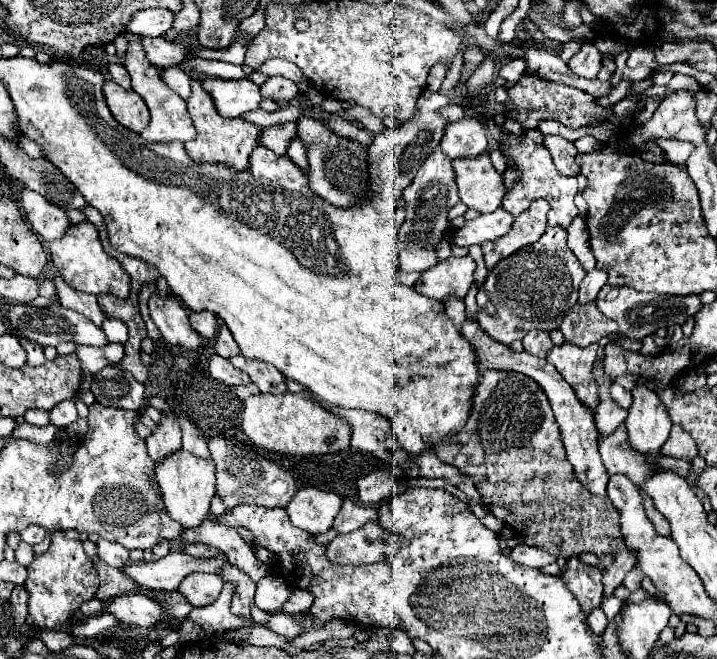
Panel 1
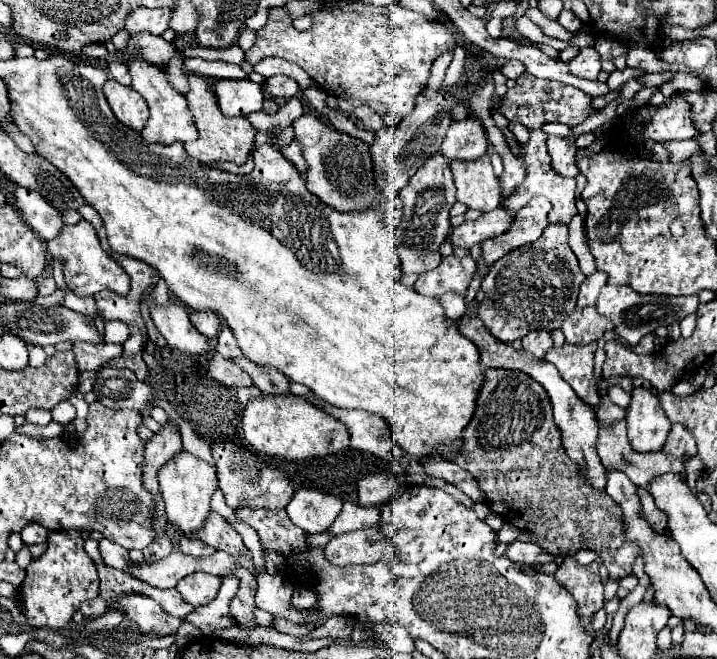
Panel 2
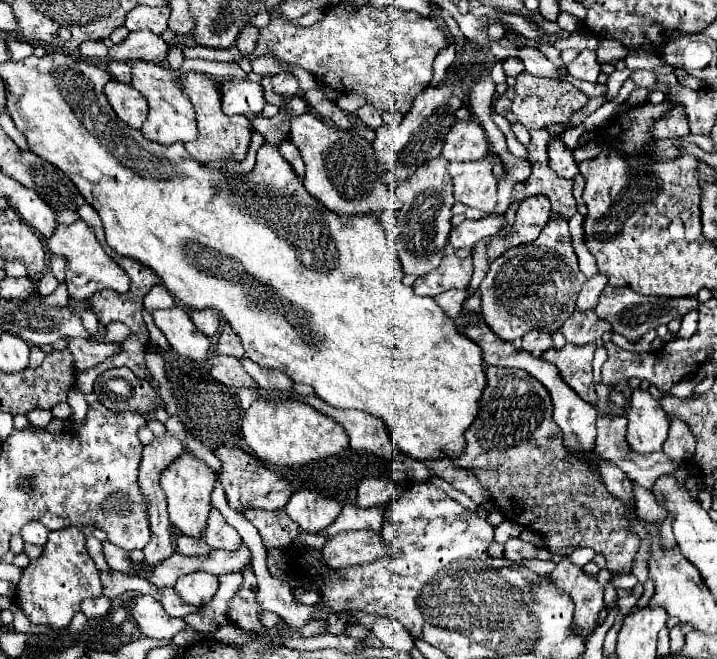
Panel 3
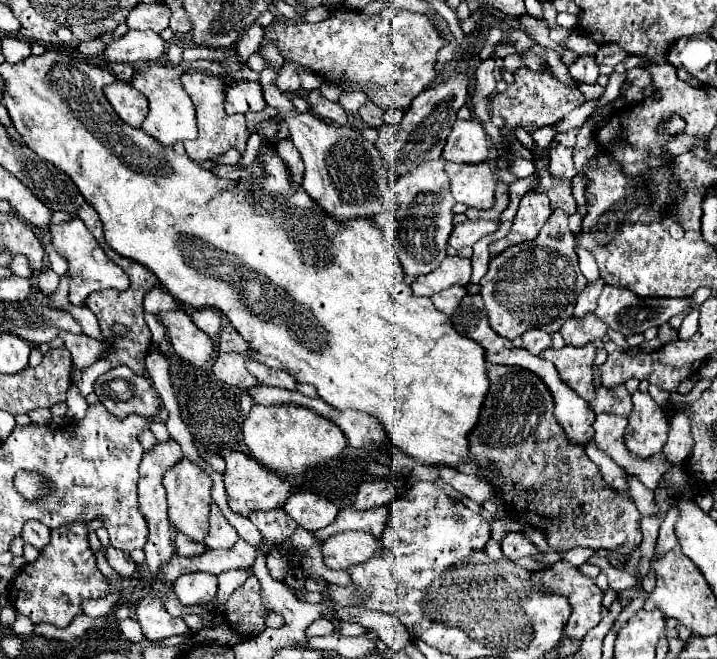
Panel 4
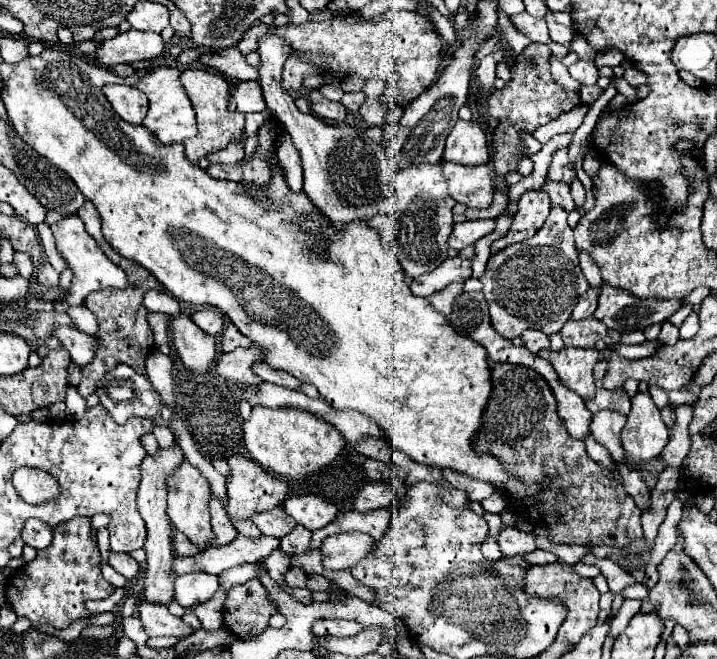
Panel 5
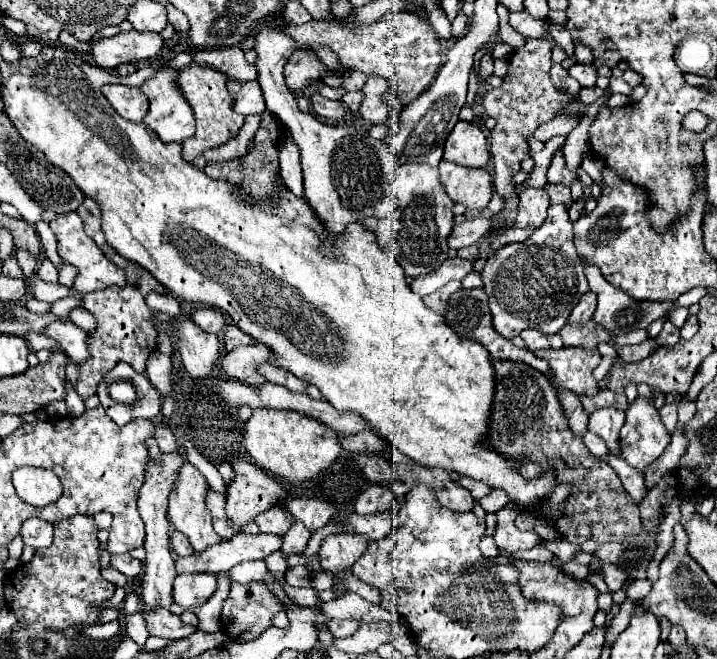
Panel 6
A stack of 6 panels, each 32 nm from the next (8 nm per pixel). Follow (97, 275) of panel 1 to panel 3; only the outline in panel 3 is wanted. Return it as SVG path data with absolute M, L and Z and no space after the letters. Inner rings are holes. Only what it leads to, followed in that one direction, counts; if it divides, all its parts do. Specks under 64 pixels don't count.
M78 220L70 226L60 224L56 228L54 236L48 240L48 250L66 260L66 286L68 286L68 292L72 298L86 300L104 288L116 290L120 294L128 292L128 286L130 286L128 274L102 250L100 242L96 240L94 232L88 228L88 224L84 220Z

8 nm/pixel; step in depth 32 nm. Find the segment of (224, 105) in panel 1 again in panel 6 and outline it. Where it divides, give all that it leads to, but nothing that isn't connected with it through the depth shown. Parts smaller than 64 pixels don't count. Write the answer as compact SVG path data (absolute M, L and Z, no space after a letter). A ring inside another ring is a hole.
M244 82L240 92L236 94L236 98L232 100L232 108L240 114L260 114L266 110L264 98L262 98L262 90L260 84L254 82Z

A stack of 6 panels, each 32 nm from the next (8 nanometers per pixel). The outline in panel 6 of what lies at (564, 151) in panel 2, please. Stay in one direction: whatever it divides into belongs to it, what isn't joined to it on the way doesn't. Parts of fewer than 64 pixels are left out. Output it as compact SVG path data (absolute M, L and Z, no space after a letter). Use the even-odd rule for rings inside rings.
M558 150L558 152L554 154L554 158L552 158L550 168L548 168L548 182L550 182L550 184L566 184L566 186L570 186L574 180L576 180L576 174L566 168L564 152Z

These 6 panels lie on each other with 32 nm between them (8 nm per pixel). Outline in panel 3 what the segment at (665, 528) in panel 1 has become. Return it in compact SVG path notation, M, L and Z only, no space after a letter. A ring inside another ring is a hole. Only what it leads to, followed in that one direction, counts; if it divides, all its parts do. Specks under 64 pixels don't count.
M634 484L634 496L636 496L638 516L642 520L646 520L646 522L652 522L652 524L662 526L662 522L666 520L668 512L656 504L654 494L650 490L646 490L646 488L640 488L640 484Z

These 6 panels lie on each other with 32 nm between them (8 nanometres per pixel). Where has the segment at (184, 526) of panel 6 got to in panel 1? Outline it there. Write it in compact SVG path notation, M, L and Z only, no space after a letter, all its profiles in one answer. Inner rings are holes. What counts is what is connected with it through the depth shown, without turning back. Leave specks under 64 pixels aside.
M176 450L174 456L166 456L156 466L156 480L162 490L162 500L172 520L180 522L186 528L202 524L210 512L210 500L214 496L214 462L206 458L198 458L186 450Z

